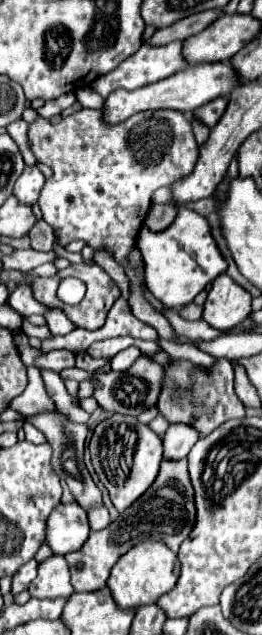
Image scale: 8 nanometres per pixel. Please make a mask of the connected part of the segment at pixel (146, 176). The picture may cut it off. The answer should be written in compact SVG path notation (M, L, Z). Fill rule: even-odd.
M83 108L59 124L37 116L37 120L29 124L27 138L35 158L53 170L53 176L41 190L39 208L43 220L55 230L59 244L65 246L73 240L85 240L95 250L111 250L113 258L125 266L131 278L129 304L135 318L151 324L159 338L177 344L177 334L167 318L157 314L141 294L139 284L143 282L143 272L133 272L125 256L135 246L137 232L151 204L151 194L189 174L197 162L199 146L189 118L177 110L147 110L133 114L121 124L109 124L101 116L101 110ZM117 234L117 242L111 242Z

